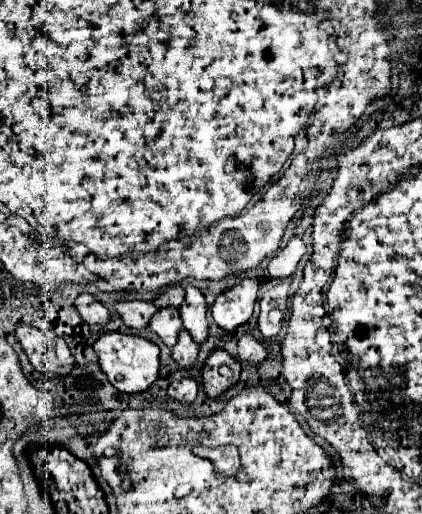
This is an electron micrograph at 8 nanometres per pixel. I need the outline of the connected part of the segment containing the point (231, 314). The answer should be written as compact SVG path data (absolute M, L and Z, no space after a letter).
M245 279L219 293L215 303L211 305L213 321L225 331L235 331L243 323L247 323L253 315L259 285L261 281L257 279Z

